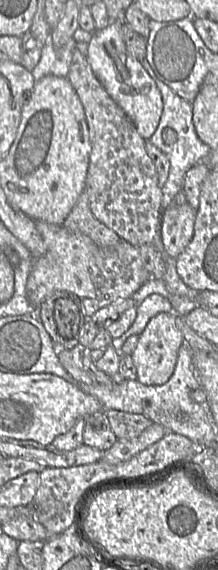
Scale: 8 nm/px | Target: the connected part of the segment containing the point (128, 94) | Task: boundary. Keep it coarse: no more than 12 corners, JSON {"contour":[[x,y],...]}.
{"contour":[[124,16],[93,32],[86,57],[148,140],[162,95],[122,37]]}

